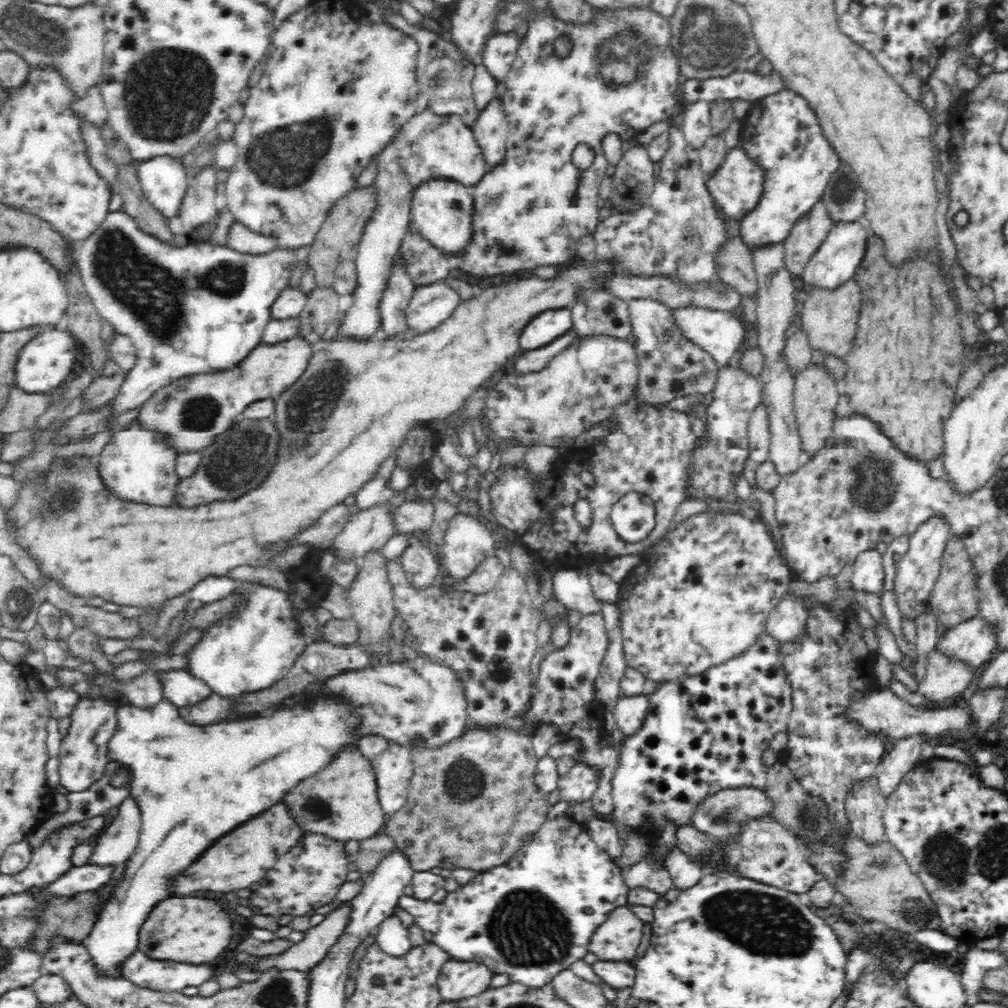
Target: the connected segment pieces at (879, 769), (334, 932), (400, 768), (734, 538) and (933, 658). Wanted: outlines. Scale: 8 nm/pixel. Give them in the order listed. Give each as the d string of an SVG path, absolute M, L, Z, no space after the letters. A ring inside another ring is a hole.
M918 733L900 739L894 744L892 750L881 758L874 769L873 776L878 781L882 796L888 798L898 788L904 775L911 771L919 759L922 759L920 750L924 744L930 744L932 737L928 733Z
M344 901L344 904L332 912L325 914L324 920L317 926L311 927L308 932L305 932L304 938L301 942L292 943L284 952L275 955L268 955L265 957L255 957L252 960L246 960L248 968L256 974L264 974L268 970L297 970L298 972L308 972L314 966L318 965L328 953L328 950L336 942L338 938L344 934L348 922L350 922L350 914L352 914L352 901Z
M368 735L354 740L354 745L371 762L376 781L376 794L381 811L389 816L402 809L408 800L411 778L414 774L414 759L409 747L400 746L397 742L380 736Z
M728 510L720 512L702 512L691 515L675 524L666 536L648 554L641 556L639 565L636 566L626 578L619 584L619 600L616 602L620 610L620 628L622 630L622 651L624 651L624 662L627 667L633 668L643 674L648 680L654 682L668 682L697 675L712 668L728 662L731 658L743 654L758 635L764 633L769 615L780 605L780 602L788 594L792 576L790 569L779 553L777 543L772 539L769 526L757 518L746 518L736 512Z
M940 653L930 654L926 664L926 678L918 684L917 692L930 702L942 702L964 692L974 678L974 670L970 670L963 662L954 662Z

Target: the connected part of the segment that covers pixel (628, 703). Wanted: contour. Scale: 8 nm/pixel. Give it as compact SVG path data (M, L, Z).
M644 695L622 696L613 710L614 722L622 735L627 737L634 734L644 724L648 714L648 706L647 697Z

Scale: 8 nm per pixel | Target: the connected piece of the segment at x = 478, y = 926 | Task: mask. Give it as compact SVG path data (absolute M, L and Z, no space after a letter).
M563 815L554 818L554 820L546 820L532 842L529 842L528 846L524 846L522 850L517 850L508 862L479 872L470 882L458 885L458 888L453 892L449 892L442 902L433 902L431 899L421 901L413 896L402 895L398 898L398 904L408 914L414 916L414 923L418 928L422 928L425 940L443 950L452 961L479 962L493 975L505 974L511 983L515 982L515 984L525 986L526 989L538 989L546 986L546 984L551 984L551 980L558 973L568 970L574 962L578 962L586 956L589 938L592 936L593 930L596 930L596 927L606 920L607 914L611 910L627 905L627 896L630 889L619 866L606 855L606 852L596 846L596 843L588 836L584 825Z

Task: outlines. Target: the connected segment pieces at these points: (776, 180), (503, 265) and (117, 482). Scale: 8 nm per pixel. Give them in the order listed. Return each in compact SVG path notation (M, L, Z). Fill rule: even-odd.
M787 89L754 104L740 140L740 148L746 157L760 165L764 173L759 201L741 220L739 236L749 248L786 240L796 221L814 208L828 184L833 184L843 172L840 158L823 137L824 131L808 102Z
M650 8L631 11L620 10L619 12L597 10L596 20L592 20L590 24L580 24L580 26L566 24L551 16L549 12L528 23L528 32L524 34L524 40L520 41L514 64L505 78L507 90L500 96L507 117L506 124L509 128L505 142L504 160L500 165L493 166L491 172L484 175L482 180L471 189L473 198L472 236L470 236L468 246L464 247L463 251L455 256L458 260L456 268L460 272L464 272L466 276L472 276L472 278L486 278L486 276L498 276L498 274L512 274L512 272L518 272L518 270L524 272L524 270L534 270L534 268L542 268L542 266L562 264L562 262L568 262L570 258L577 256L577 248L582 238L584 236L588 237L590 234L593 235L600 222L601 208L598 208L598 194L600 194L598 186L606 178L606 169L609 166L602 150L602 140L604 140L606 134L616 134L622 140L635 138L656 122L662 122L666 119L671 120L677 112L680 100L678 98L678 55L671 49L669 35L668 20L664 20ZM562 36L572 40L572 50L570 50L568 56L558 58L556 56L556 40L562 38ZM578 144L586 144L594 150L594 162L586 170L580 170L574 166L571 158L571 154Z
M133 420L125 430L112 433L108 444L96 456L97 474L107 492L117 500L172 507L175 504L173 492L180 480L175 471L176 455L178 454L159 440L159 436L142 430Z

